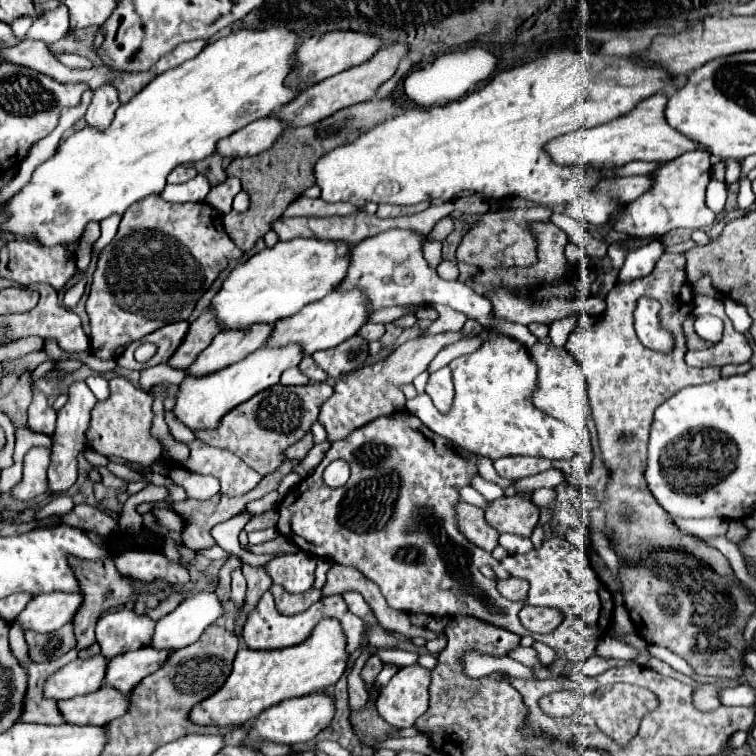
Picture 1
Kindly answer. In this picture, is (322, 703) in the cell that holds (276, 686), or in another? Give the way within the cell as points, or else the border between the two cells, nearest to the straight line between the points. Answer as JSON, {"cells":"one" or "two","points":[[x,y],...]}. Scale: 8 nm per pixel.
{"cells":"two","points":[[247,727],[264,710],[279,704],[282,700],[325,691]]}

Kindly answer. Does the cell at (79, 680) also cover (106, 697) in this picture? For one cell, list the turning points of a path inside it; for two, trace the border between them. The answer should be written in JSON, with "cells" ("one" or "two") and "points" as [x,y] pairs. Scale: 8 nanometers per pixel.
{"cells":"two","points":[[58,701],[75,698],[76,696],[91,694],[92,692],[97,692],[100,688],[102,688],[103,685],[105,685]]}

